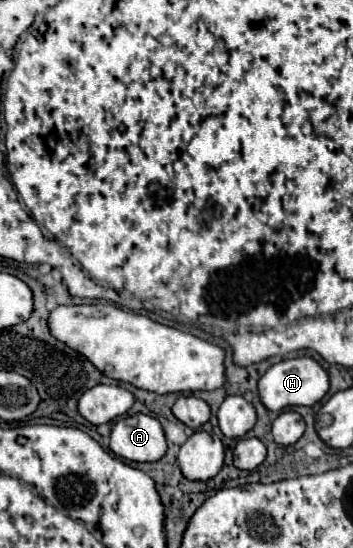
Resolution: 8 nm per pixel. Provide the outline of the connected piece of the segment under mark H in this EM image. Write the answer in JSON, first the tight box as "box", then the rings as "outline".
{"box":[259,357,329,411],"outline":[[[311,357],[283,359],[267,369],[267,373],[259,379],[259,397],[261,403],[271,411],[281,411],[293,405],[315,405],[329,391],[329,375],[327,371]]]}

